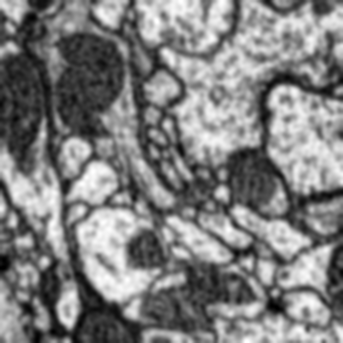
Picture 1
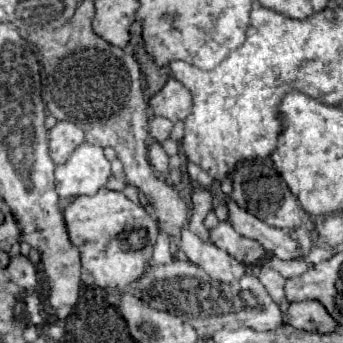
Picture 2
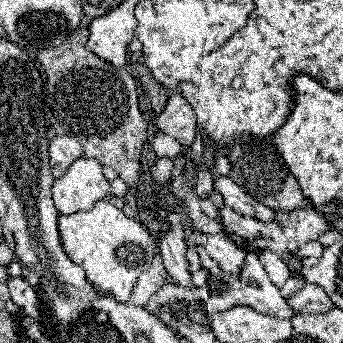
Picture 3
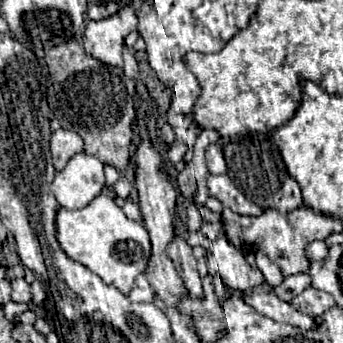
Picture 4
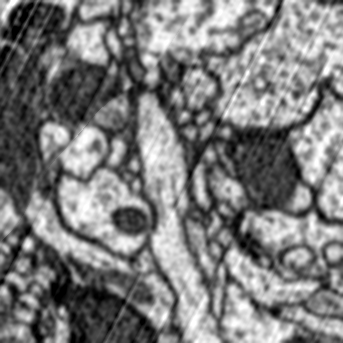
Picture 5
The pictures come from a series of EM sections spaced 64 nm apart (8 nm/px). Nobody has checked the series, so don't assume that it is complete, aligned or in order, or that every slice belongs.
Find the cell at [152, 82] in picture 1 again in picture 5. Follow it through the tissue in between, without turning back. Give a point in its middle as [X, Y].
[201, 90]

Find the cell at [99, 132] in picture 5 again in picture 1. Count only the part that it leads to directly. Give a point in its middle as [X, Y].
[100, 182]

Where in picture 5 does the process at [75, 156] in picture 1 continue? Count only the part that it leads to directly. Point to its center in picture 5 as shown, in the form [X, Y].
[53, 136]

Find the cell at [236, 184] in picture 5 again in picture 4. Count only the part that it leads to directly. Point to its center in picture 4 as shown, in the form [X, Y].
[222, 187]

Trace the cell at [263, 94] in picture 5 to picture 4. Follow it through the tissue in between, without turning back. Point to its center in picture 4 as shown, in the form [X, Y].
[254, 86]

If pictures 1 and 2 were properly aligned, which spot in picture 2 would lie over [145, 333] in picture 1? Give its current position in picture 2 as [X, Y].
[138, 321]

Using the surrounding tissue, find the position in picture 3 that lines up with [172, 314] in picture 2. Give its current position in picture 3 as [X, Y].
[172, 331]

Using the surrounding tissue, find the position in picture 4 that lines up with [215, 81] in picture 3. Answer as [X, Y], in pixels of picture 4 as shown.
[213, 82]

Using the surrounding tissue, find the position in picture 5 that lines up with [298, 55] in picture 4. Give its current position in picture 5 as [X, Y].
[310, 59]

